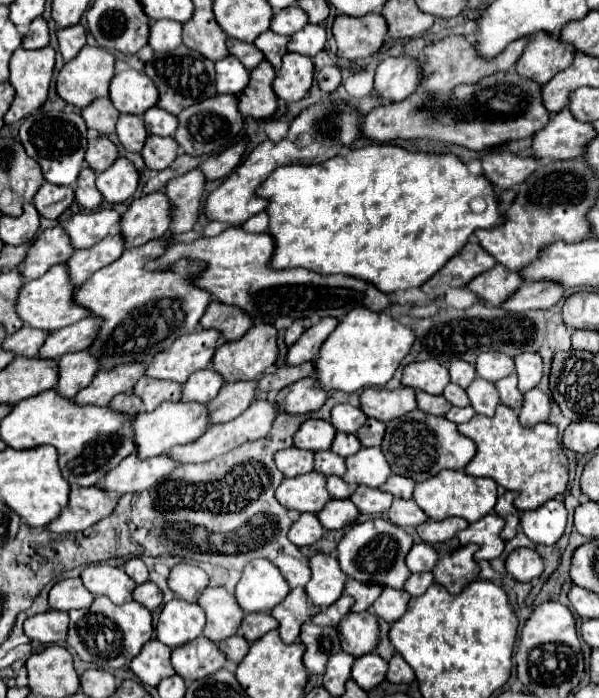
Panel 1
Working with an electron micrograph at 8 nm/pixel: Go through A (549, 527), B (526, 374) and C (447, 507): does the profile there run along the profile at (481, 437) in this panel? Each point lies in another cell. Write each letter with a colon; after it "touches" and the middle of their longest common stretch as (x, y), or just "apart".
A: touches (540, 506)
B: apart
C: touches (482, 476)

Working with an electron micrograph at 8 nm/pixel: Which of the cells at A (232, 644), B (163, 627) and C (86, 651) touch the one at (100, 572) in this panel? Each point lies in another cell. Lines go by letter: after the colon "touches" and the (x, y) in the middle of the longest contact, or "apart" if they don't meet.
A: apart
B: apart
C: touches (112, 601)

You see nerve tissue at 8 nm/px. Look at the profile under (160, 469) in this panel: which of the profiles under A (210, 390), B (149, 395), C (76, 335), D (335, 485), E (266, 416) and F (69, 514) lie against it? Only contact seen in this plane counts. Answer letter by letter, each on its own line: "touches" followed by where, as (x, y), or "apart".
A: apart
B: apart
C: apart
D: apart
E: touches (172, 458)
F: touches (104, 489)

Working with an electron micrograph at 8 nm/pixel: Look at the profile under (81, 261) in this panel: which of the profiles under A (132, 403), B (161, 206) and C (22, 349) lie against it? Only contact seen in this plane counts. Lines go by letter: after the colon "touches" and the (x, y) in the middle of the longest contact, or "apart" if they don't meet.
A: apart
B: touches (122, 237)
C: apart

